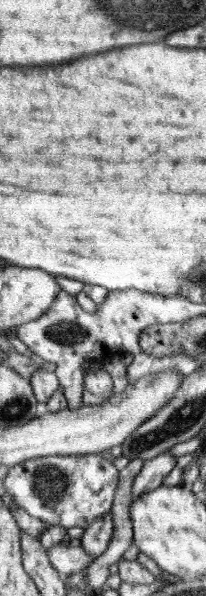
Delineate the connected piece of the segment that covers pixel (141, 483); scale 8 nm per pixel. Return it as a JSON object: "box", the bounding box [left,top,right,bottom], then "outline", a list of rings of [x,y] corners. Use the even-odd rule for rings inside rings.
{"box":[132,453,176,500],"outline":[[[161,453],[152,459],[145,460],[142,469],[134,478],[132,485],[132,500],[136,497],[145,495],[146,492],[152,492],[162,486],[164,477],[174,469],[176,457],[168,453]]]}

